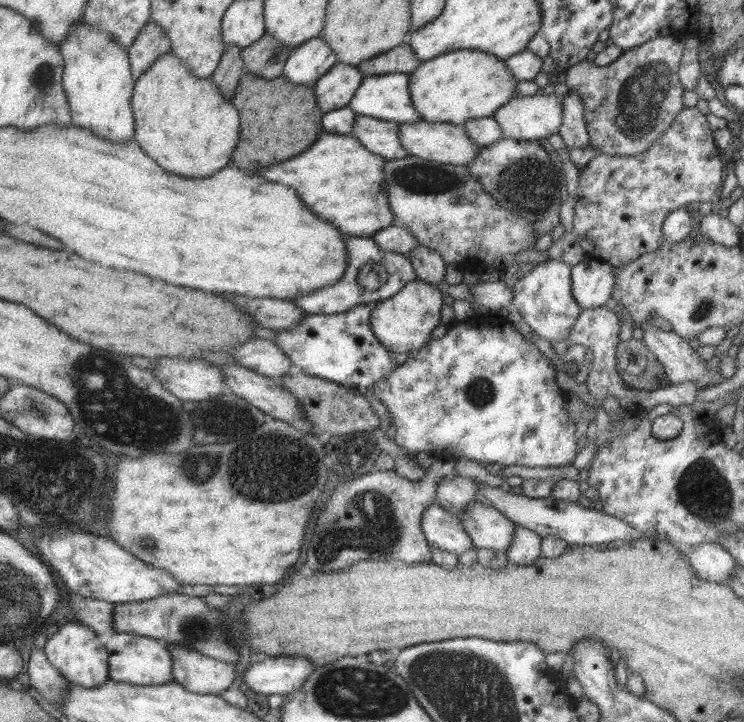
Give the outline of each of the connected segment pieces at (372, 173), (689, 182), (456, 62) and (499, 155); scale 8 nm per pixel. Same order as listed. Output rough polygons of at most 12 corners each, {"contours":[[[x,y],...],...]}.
{"contours":[[[321,132],[299,156],[257,168],[341,235],[395,223],[385,160]],[[684,108],[645,152],[580,168],[572,231],[627,264],[663,219],[719,191],[705,115]],[[479,50],[421,61],[408,79],[427,122],[491,117],[517,95]],[[501,137],[466,167],[537,238],[559,222],[560,174],[537,141]]]}

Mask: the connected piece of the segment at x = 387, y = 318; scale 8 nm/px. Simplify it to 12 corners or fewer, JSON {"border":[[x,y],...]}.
{"border":[[415,279],[374,303],[373,336],[414,353],[438,324],[443,294]]}

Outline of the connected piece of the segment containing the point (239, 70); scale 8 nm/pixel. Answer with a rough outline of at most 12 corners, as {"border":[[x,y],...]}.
{"border":[[228,45],[210,74],[225,100],[246,72],[240,48]]}

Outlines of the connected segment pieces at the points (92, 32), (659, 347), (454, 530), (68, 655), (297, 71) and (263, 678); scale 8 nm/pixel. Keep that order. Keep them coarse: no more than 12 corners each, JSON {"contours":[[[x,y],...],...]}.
{"contours":[[[71,24],[59,43],[70,124],[132,140],[125,48]],[[652,325],[636,326],[642,343],[661,363],[669,385],[725,380],[685,338]],[[434,502],[420,527],[429,545],[455,556],[473,547],[460,518]],[[66,620],[42,647],[69,683],[108,679],[96,632]],[[317,36],[291,48],[281,75],[309,87],[337,61]],[[265,658],[242,683],[257,694],[295,692],[315,668],[305,658]]]}

